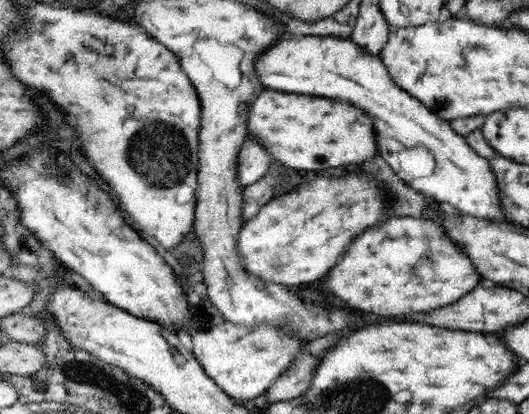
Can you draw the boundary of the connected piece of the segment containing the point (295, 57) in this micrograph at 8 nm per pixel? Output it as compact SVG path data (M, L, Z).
M307 35L299 41L295 39L281 39L277 45L273 45L271 49L267 49L265 55L259 57L259 79L263 81L263 85L267 85L269 89L275 91L289 91L289 93L319 95L319 97L343 97L343 101L351 101L353 105L359 105L361 109L367 109L367 113L371 113L371 117L375 117L375 125L379 125L379 145L383 145L383 151L381 151L380 157L382 157L397 174L399 179L402 179L408 186L415 190L420 190L423 195L442 203L443 205L455 207L461 213L472 215L473 217L482 217L483 219L492 219L492 221L509 221L508 217L503 211L503 205L499 201L499 186L497 185L496 173L491 169L490 160L480 156L466 140L466 138L459 134L451 125L450 121L445 121L440 117L437 117L434 111L431 113L421 101L417 101L415 97L409 97L407 91L399 89L397 85L393 85L393 79L389 77L387 73L387 67L383 65L383 61L377 57L377 54L370 54L366 49L360 48L359 44L356 44L351 39L341 39L334 37L323 37Z

